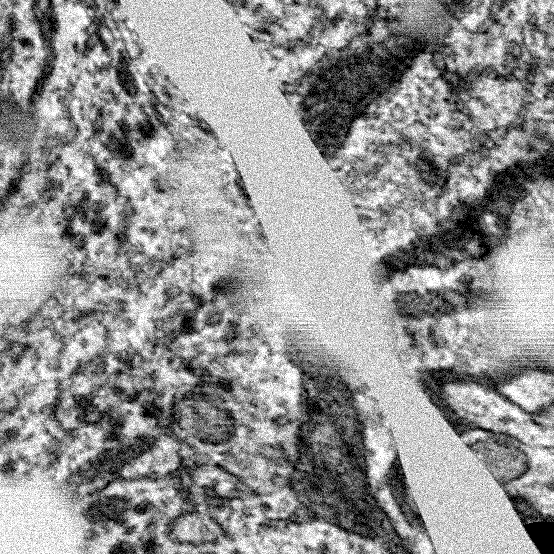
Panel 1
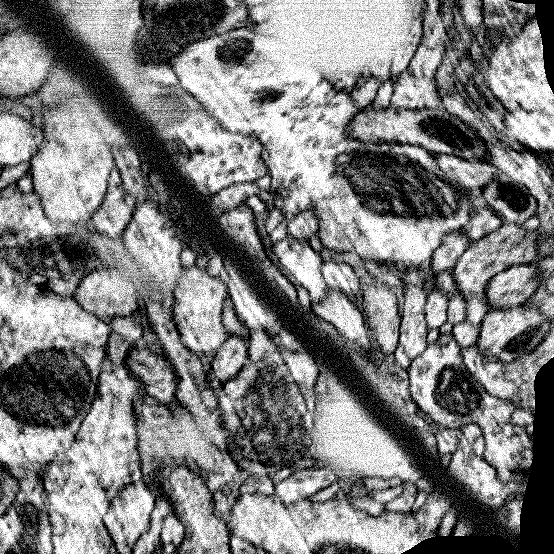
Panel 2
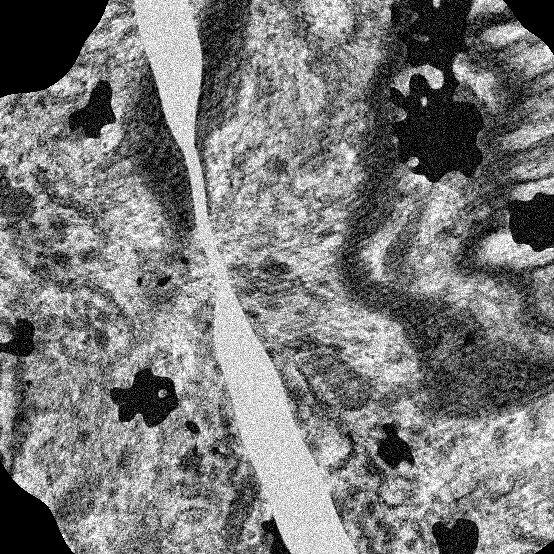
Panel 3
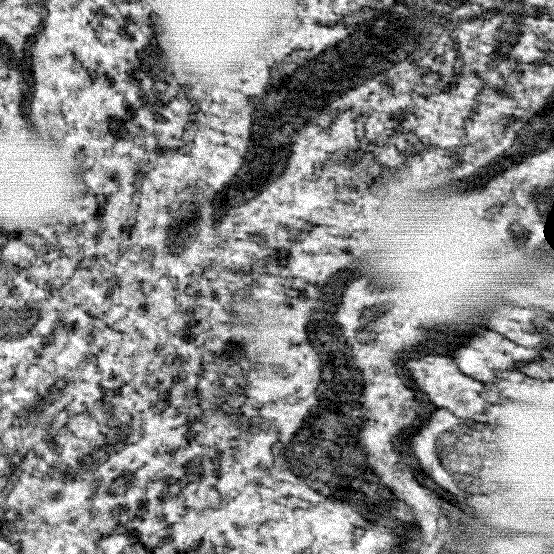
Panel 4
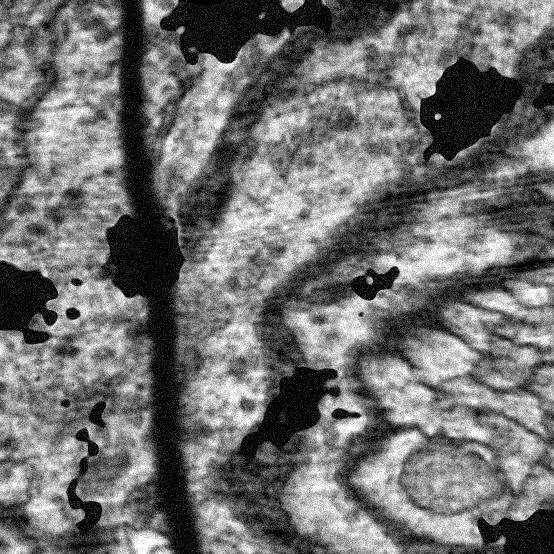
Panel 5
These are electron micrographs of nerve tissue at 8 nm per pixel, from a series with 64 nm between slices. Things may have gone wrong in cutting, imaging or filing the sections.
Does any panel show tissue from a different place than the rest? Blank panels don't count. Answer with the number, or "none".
2

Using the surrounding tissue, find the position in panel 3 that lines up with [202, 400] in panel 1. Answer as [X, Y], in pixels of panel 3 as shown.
[328, 370]

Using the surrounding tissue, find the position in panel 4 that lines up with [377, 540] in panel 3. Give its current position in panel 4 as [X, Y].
[149, 529]

